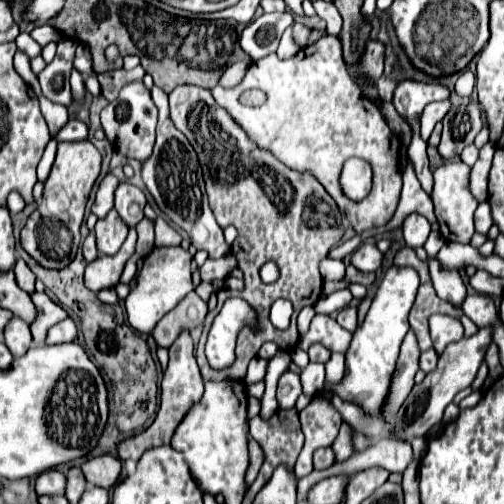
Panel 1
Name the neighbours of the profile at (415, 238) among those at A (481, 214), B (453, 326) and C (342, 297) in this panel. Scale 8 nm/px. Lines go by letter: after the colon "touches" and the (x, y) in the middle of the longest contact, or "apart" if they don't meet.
A: apart
B: apart
C: apart

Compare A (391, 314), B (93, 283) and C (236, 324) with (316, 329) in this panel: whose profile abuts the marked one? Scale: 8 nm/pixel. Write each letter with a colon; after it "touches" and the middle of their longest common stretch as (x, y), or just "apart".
A: touches (349, 344)
B: apart
C: apart

